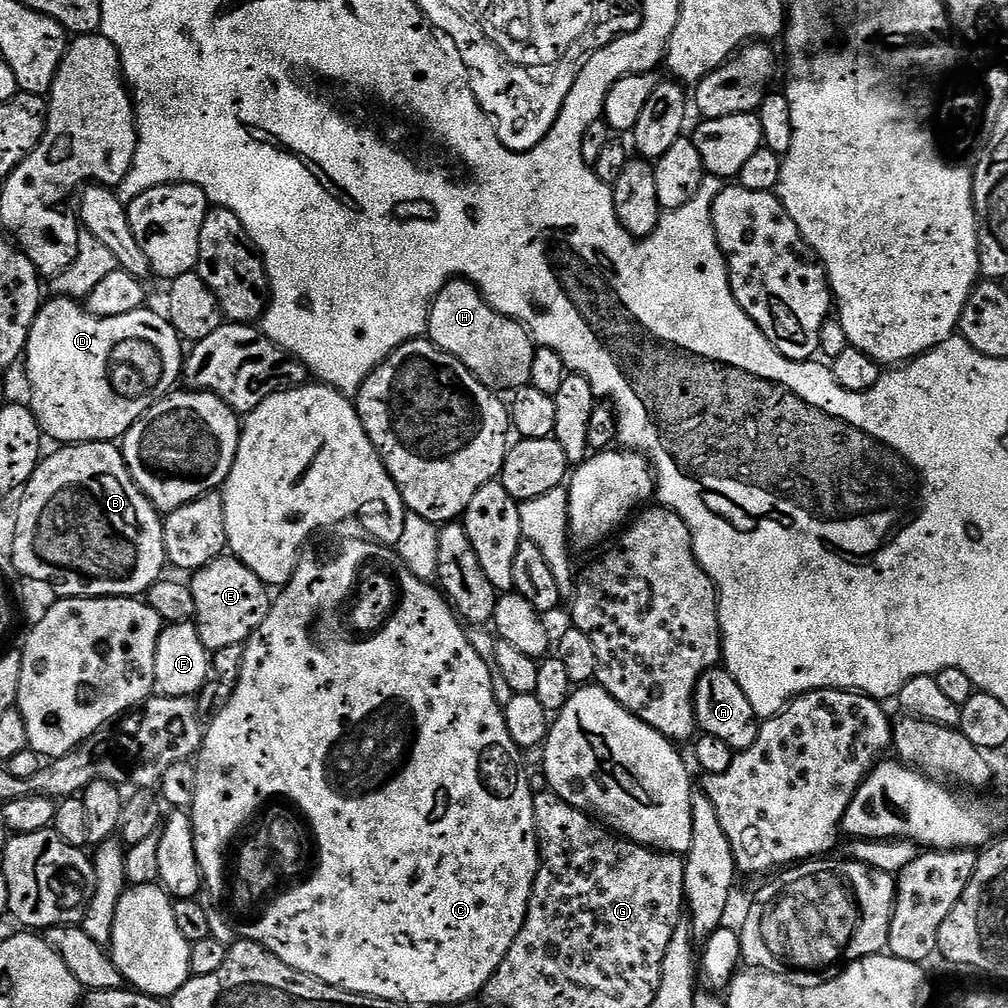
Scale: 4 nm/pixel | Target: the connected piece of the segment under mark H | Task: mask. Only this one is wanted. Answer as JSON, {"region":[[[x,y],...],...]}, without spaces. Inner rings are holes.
{"region":[[[449,280],[432,301],[428,311],[427,337],[458,358],[488,388],[513,392],[531,383],[531,363],[536,344],[524,325],[496,312],[468,280]]]}

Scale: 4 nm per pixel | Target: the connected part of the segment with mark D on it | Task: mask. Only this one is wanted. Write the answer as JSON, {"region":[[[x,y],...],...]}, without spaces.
{"region":[[[51,298],[45,299],[40,305],[38,314],[34,318],[34,326],[30,326],[30,334],[28,335],[28,345],[24,348],[24,357],[22,364],[28,367],[28,397],[27,403],[32,409],[34,418],[38,422],[41,433],[45,437],[48,436],[60,446],[69,444],[89,444],[90,442],[116,442],[123,438],[130,430],[130,426],[134,426],[134,422],[138,422],[138,418],[142,418],[142,414],[146,414],[146,410],[150,410],[150,406],[154,406],[162,397],[168,395],[177,387],[178,381],[182,376],[182,351],[180,345],[182,339],[176,332],[167,315],[159,316],[156,312],[151,312],[148,306],[134,310],[130,314],[122,314],[118,318],[98,318],[91,316],[87,307],[81,306],[77,301],[67,298]]]}

